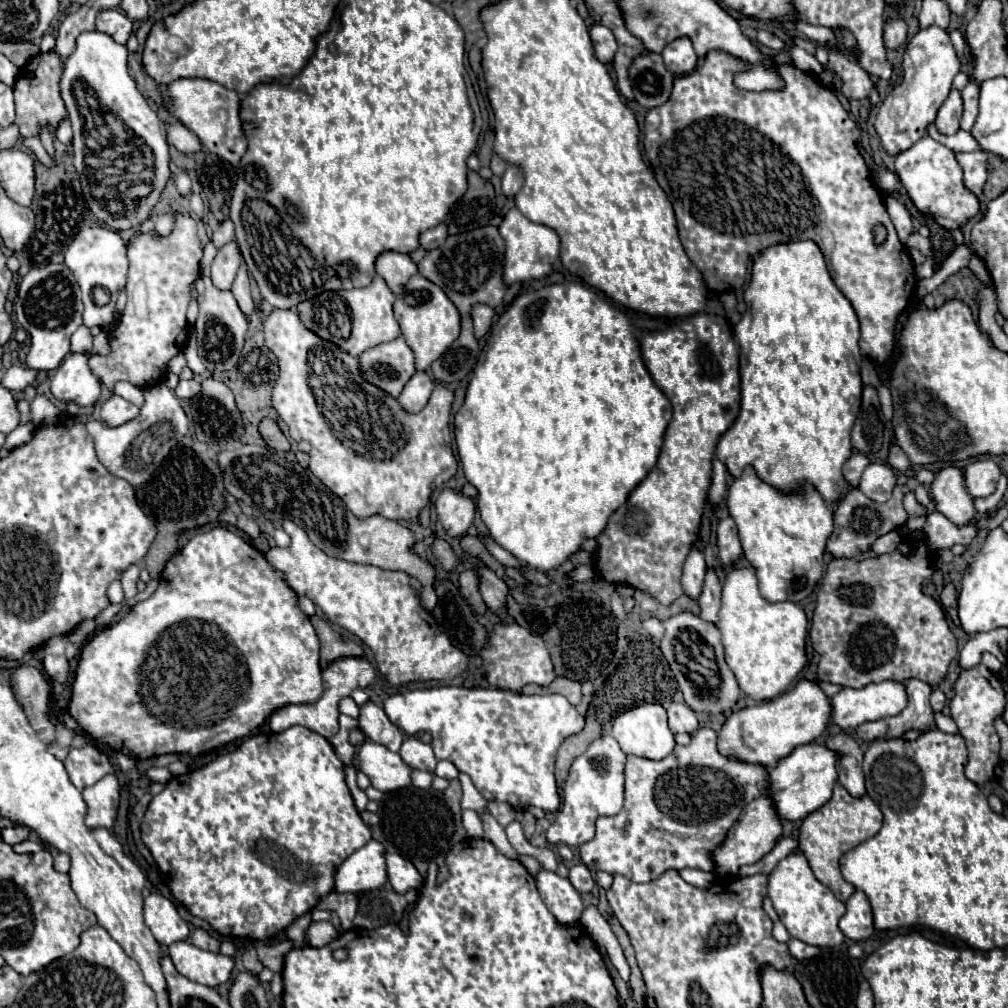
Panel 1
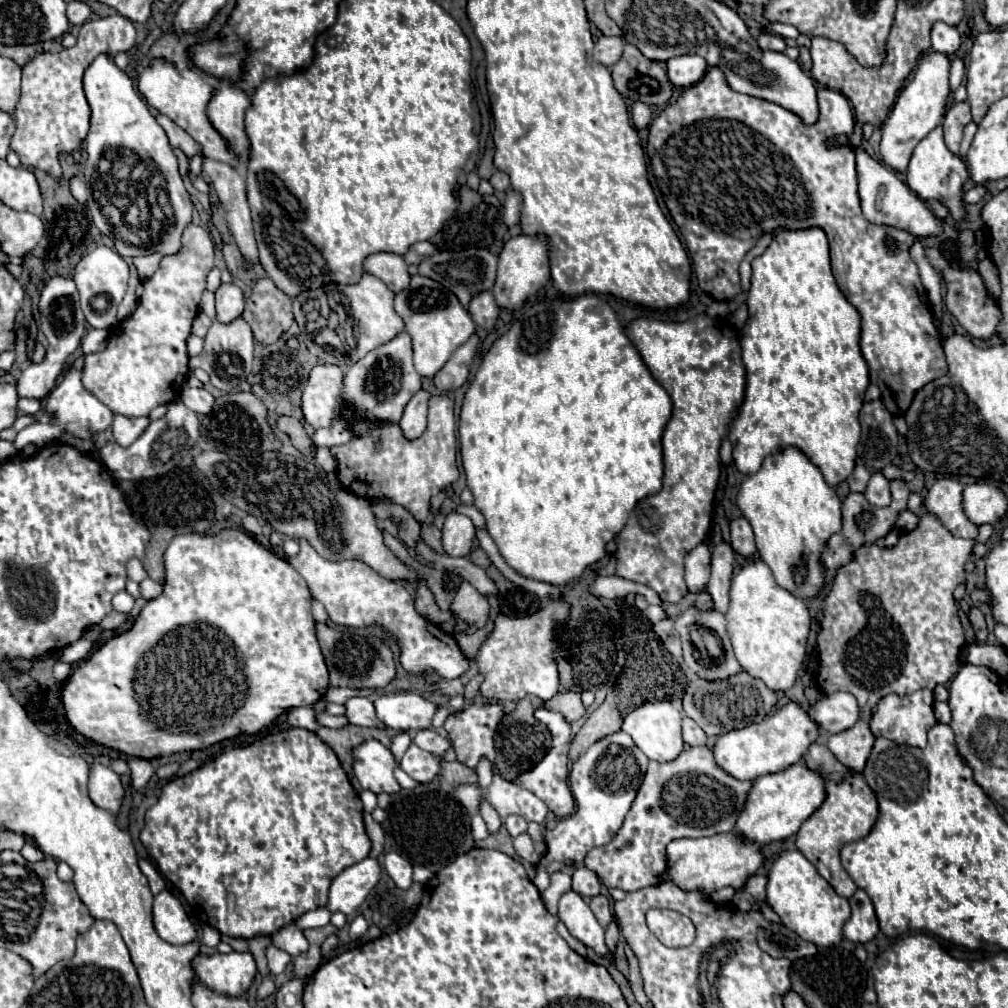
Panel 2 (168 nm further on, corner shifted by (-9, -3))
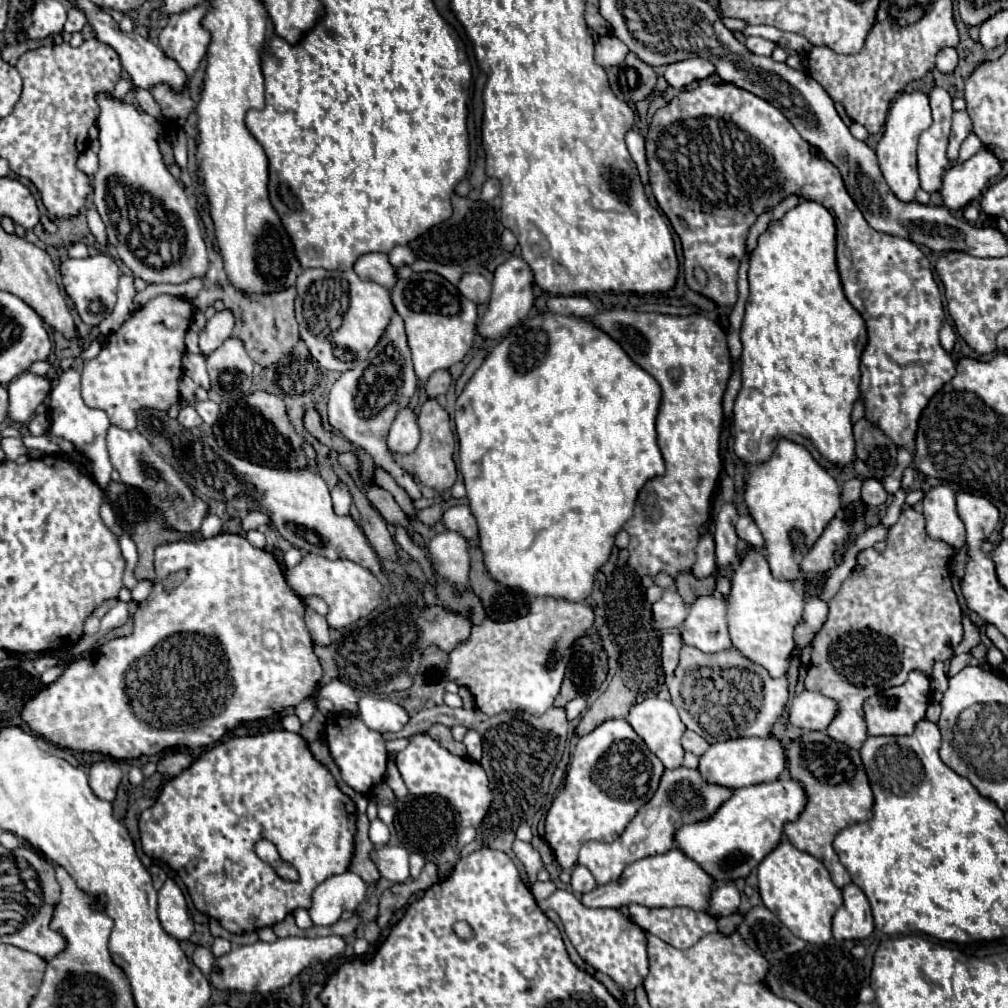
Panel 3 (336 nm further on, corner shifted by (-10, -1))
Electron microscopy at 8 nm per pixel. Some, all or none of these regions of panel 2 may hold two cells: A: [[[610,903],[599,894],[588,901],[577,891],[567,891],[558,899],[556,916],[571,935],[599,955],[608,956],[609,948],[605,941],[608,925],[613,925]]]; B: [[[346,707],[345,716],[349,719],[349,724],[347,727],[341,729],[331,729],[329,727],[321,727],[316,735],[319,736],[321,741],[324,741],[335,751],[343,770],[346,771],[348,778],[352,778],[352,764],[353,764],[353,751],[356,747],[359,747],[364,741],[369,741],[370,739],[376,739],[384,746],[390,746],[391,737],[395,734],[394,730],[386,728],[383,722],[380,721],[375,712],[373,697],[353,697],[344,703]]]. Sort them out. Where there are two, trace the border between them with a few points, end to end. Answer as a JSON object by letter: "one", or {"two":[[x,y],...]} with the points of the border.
{"A":{"two":[[588,900],[588,906],[596,920],[606,929]]},"B":{"two":[[350,724],[368,727],[385,728]]}}

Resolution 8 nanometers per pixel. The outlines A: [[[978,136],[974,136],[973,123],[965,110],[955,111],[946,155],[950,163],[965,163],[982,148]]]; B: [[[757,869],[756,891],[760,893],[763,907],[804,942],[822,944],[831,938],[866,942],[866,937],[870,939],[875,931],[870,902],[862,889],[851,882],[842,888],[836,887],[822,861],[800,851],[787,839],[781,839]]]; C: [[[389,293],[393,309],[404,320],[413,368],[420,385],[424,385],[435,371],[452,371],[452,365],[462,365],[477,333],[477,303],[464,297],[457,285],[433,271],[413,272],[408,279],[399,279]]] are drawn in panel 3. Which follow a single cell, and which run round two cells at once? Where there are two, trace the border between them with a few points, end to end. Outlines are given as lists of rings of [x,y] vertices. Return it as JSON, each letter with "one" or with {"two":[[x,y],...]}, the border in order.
{"A":{"two":[[972,131],[960,145],[957,161]]},"B":{"two":[[841,888],[842,902],[830,917],[831,934],[833,937]]},"C":"one"}

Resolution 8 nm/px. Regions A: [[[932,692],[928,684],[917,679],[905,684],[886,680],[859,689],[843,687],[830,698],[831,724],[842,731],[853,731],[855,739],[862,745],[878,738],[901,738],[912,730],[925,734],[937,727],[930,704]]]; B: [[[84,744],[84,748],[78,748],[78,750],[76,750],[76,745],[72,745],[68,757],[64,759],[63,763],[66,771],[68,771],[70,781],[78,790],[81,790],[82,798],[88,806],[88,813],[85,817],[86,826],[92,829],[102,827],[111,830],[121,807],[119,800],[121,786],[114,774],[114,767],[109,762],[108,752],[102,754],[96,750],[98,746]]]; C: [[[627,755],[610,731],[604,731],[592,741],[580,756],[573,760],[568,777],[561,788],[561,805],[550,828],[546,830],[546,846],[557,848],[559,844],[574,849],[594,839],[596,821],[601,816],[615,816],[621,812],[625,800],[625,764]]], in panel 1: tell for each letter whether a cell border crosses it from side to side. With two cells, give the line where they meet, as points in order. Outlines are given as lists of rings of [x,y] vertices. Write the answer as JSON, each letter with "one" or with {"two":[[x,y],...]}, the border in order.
{"A":{"two":[[905,684],[906,703],[900,711],[879,719],[864,721],[853,731]]},"B":{"two":[[113,773],[107,773],[81,791]]},"C":"one"}

